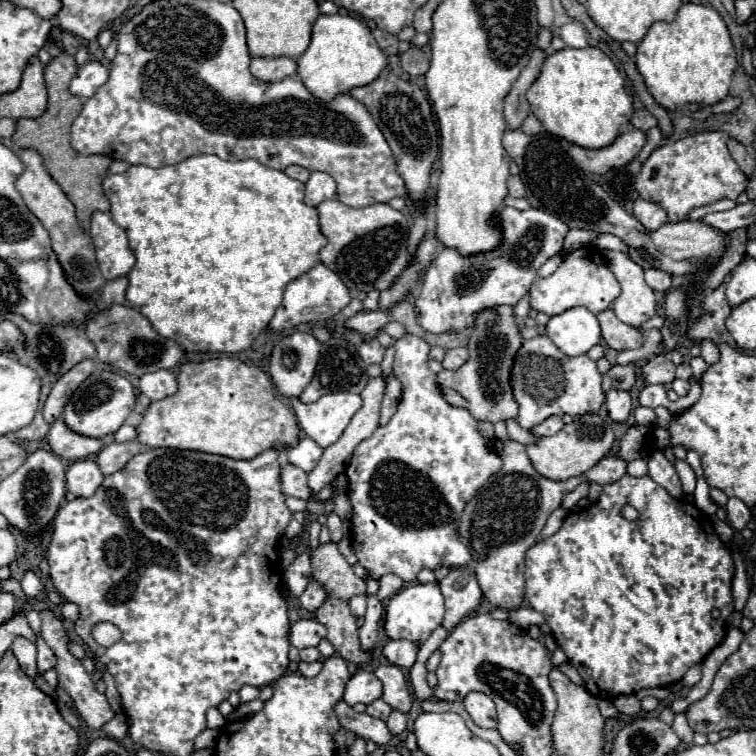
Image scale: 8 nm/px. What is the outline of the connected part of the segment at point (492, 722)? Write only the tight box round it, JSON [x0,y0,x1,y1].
[463,692,497,728]

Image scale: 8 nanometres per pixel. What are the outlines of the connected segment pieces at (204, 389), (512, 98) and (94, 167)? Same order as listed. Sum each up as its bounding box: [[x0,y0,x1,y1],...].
[[137,356,297,458],[503,50,545,130],[13,52,111,230]]

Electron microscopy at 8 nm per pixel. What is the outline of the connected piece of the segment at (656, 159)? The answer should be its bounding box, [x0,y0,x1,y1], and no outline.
[635,130,747,222]

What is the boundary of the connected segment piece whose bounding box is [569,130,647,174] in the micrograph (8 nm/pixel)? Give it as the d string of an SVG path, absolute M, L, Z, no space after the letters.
M625 130L623 134L619 134L605 148L589 150L589 148L571 144L569 156L573 158L573 162L581 170L591 172L591 174L605 174L607 170L611 170L615 166L629 164L639 154L639 150L643 148L645 142L647 142L645 132L641 132L641 130Z

